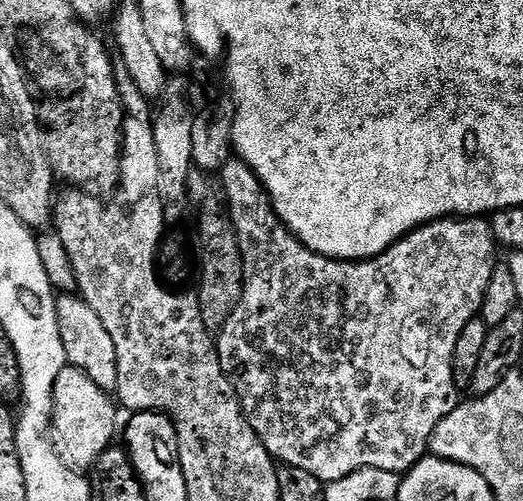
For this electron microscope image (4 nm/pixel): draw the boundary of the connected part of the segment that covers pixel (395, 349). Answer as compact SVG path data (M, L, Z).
M233 156L227 161L221 171L222 178L225 206L243 257L243 295L225 328L218 331L217 345L221 368L235 387L235 395L243 405L247 423L255 429L255 435L262 440L263 447L271 453L272 458L284 466L305 468L305 472L313 472L313 476L325 484L341 480L358 470L388 470L402 475L425 457L437 424L441 424L441 420L445 420L445 416L449 416L449 412L453 412L461 401L461 390L453 376L453 348L457 348L457 336L461 336L465 324L472 322L482 311L485 292L497 265L497 243L491 232L490 221L483 216L440 218L437 222L427 222L410 230L375 258L345 262L313 252L300 238L295 237L291 229L276 216L275 205L271 203L266 188L259 183L259 177L238 157Z

